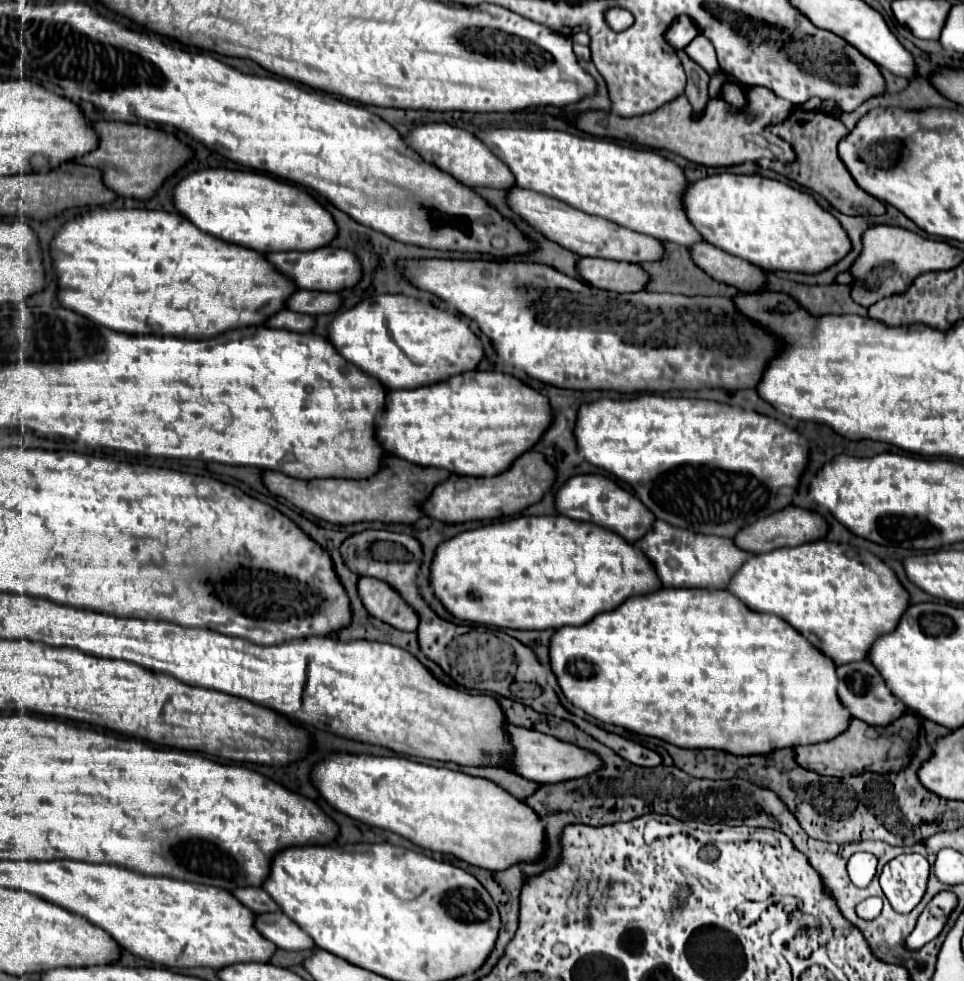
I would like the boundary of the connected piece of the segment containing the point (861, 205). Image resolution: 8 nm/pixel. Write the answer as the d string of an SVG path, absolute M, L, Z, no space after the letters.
M793 107L789 117L777 125L771 125L769 131L777 133L783 141L787 141L793 151L795 151L795 161L791 163L781 163L781 161L771 161L769 169L785 175L787 179L817 191L819 195L823 195L837 211L845 213L845 215L883 215L885 213L885 205L875 199L873 195L865 193L863 189L857 187L857 183L853 181L853 177L849 175L849 171L845 169L843 161L837 155L837 143L843 139L843 135L849 133L849 129L835 119L831 113L825 113L821 109L813 109L813 111L805 111L801 107Z

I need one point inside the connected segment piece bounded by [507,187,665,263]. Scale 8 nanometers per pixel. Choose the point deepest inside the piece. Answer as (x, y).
(587, 235)

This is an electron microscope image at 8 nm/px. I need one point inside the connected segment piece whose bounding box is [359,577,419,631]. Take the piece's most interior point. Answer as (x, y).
(382, 601)

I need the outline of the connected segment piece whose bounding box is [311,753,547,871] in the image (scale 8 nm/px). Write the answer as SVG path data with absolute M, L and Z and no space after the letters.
M331 755L313 769L313 783L321 795L341 813L359 819L367 825L393 831L411 843L439 853L455 855L457 859L487 869L505 871L517 863L537 863L545 857L547 829L539 815L523 801L501 789L489 779L471 777L445 767L431 767L409 761L405 757L371 757L371 755Z

